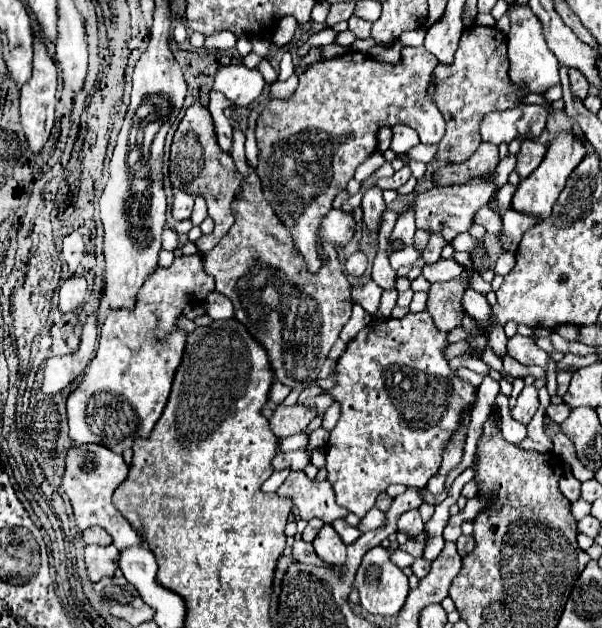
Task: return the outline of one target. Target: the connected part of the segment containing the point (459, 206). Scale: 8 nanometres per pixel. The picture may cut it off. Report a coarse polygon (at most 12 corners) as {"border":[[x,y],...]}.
{"border":[[516,157],[464,185],[420,193],[416,227],[448,243],[508,181]]}

